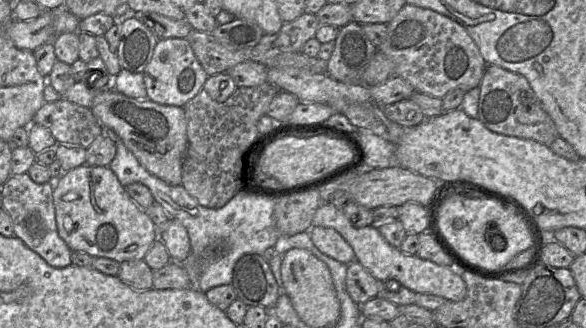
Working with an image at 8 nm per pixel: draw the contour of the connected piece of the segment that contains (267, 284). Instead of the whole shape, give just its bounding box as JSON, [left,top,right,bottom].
[232,254,280,312]

